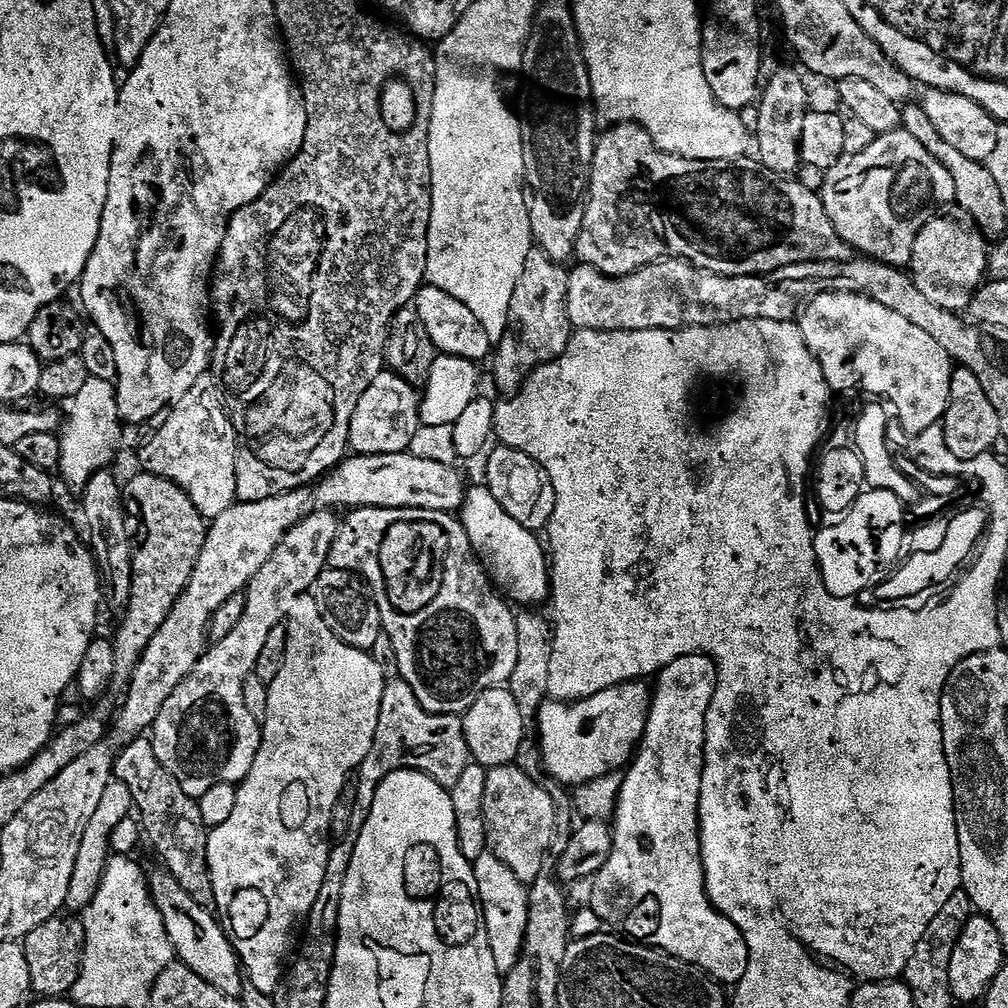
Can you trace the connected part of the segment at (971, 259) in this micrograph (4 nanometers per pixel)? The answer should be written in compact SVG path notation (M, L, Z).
M964 211L954 212L953 216L937 214L924 222L924 229L914 242L910 275L914 286L918 286L934 306L960 314L985 283L990 248L975 221Z

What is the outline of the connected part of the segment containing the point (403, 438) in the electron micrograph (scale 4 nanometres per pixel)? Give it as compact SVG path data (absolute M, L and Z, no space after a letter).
M391 370L380 372L378 378L370 382L370 386L364 391L354 410L348 435L351 451L362 456L385 456L409 451L414 434L422 427L421 399L421 393L395 372Z

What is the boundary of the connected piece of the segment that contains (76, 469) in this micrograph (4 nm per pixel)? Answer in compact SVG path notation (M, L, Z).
M89 376L86 386L78 390L78 394L72 397L67 408L72 421L69 424L67 421L60 436L62 458L58 472L59 475L64 475L64 480L70 487L84 490L97 472L113 467L112 459L120 448L122 424L116 401L116 385L111 380Z

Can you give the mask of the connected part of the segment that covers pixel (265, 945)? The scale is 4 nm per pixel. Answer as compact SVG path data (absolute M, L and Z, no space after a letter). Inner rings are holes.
M311 594L300 596L298 602L294 602L286 623L288 626L286 662L282 666L278 678L274 678L274 682L268 686L266 718L262 722L260 749L254 758L254 766L247 778L236 789L238 806L234 806L234 811L230 814L228 821L222 822L222 826L211 829L208 833L208 865L210 866L210 878L214 890L215 911L222 917L228 939L231 940L236 955L240 958L243 971L246 973L247 983L252 984L254 990L262 990L262 994L271 997L275 997L276 991L280 989L280 984L284 980L286 965L293 955L294 945L298 940L298 929L307 921L314 902L318 902L318 890L322 890L322 878L326 878L326 866L330 851L328 835L332 832L332 815L336 812L336 803L338 805L341 803L344 786L349 783L351 777L348 775L351 772L353 775L359 769L366 754L370 754L370 746L374 746L374 734L378 730L378 714L382 706L382 694L386 683L382 670L378 666L378 662L374 662L372 655L357 648L346 646L346 642L339 640L330 630L330 626L326 626L322 614L318 610L318 602L314 602Z

